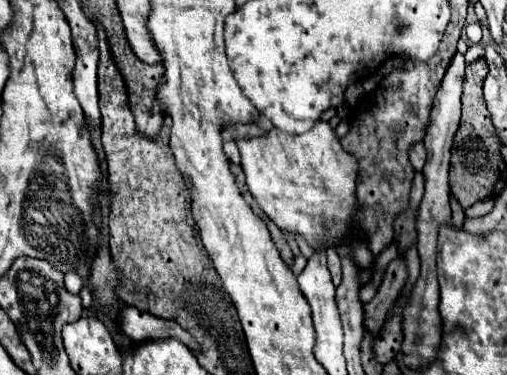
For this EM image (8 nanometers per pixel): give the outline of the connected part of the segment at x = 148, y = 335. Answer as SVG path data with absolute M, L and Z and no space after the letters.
M125 307L121 311L121 329L135 343L177 337L189 349L193 349L193 351L197 349L199 351L199 343L187 331L183 331L181 325L177 325L175 321L167 321L167 319L159 319L159 317L141 313L135 307Z

